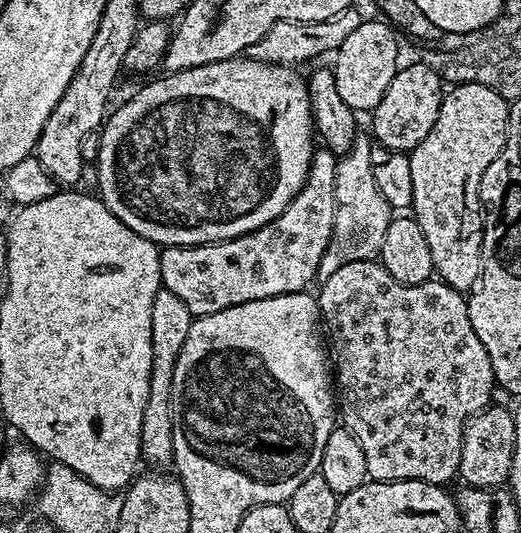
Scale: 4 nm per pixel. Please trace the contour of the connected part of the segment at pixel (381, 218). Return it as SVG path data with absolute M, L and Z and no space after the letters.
M357 131L354 146L336 161L334 174L334 198L336 213L334 214L334 230L332 241L328 243L326 254L316 271L315 283L322 285L338 266L346 266L346 262L355 260L375 260L382 250L382 238L386 238L386 226L390 226L394 209L382 196L381 190L374 182L373 167L370 166L370 154L374 140L367 131Z

